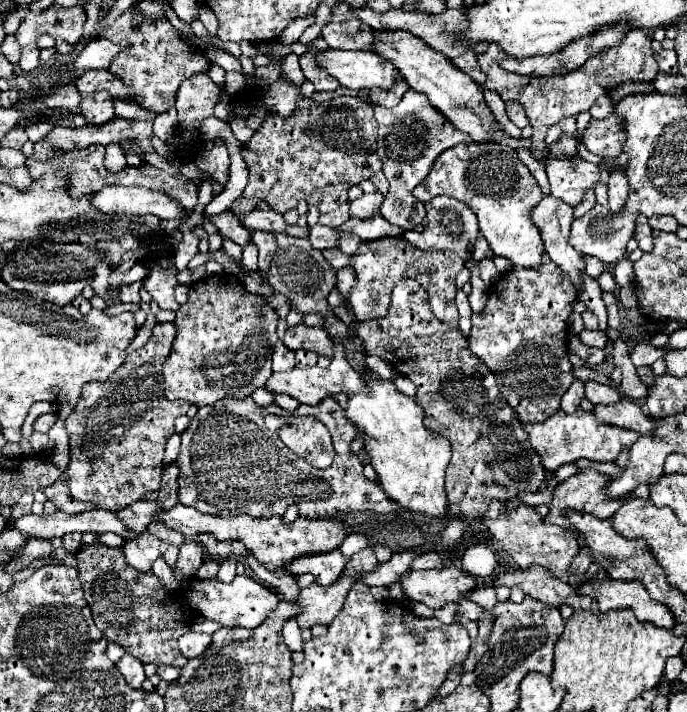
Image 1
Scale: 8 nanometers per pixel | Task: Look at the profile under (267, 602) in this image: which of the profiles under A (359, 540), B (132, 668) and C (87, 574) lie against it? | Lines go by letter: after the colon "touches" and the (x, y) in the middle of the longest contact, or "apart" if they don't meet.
A: apart
B: apart
C: touches (188, 604)

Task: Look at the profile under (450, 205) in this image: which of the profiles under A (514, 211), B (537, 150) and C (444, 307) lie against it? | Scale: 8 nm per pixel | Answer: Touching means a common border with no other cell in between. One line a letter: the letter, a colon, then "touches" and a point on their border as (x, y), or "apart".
A: touches (460, 201)
B: apart
C: touches (440, 249)

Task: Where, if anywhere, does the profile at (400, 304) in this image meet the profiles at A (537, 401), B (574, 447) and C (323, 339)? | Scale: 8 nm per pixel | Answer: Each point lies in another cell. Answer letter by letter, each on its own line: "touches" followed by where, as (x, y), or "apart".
A: touches (496, 381)
B: touches (532, 448)
C: apart

